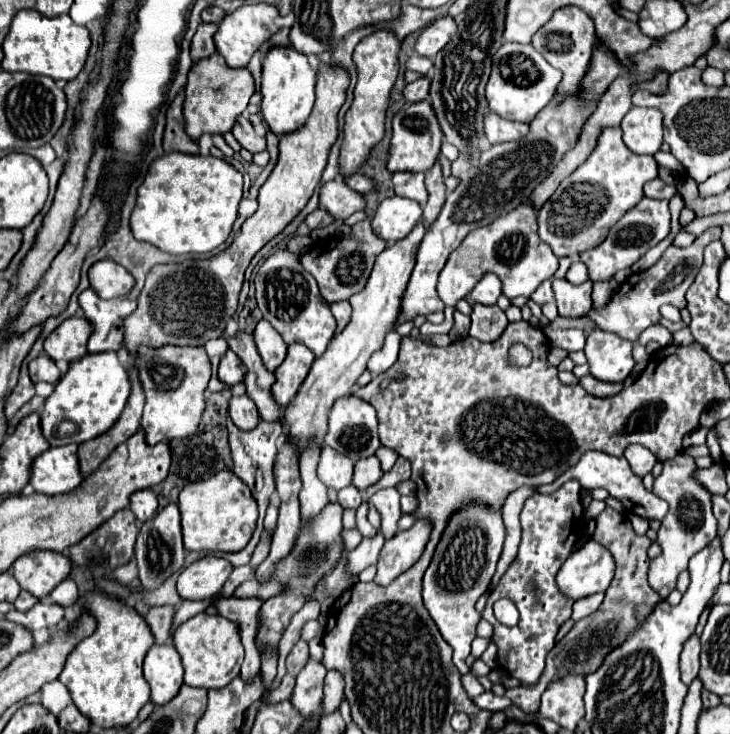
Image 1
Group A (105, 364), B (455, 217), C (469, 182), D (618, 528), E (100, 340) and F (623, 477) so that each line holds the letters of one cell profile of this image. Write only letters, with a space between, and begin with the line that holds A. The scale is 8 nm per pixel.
A
B C
D
E
F

